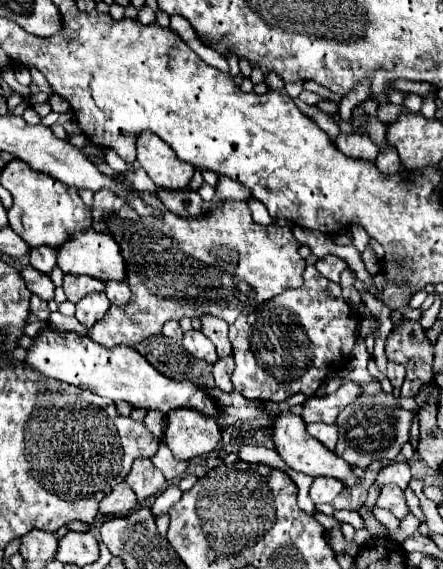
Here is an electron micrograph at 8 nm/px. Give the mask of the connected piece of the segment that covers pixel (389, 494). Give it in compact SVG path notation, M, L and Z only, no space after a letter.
M397 484L383 486L381 496L377 500L377 506L393 512L399 520L403 520L409 514L409 508L407 508L407 502L405 502L405 494Z

